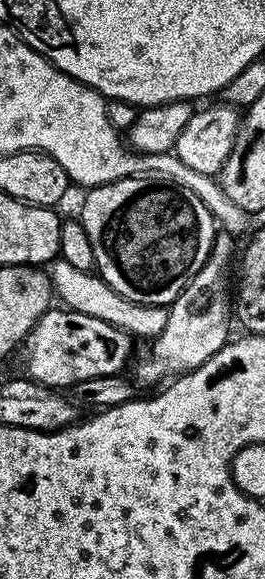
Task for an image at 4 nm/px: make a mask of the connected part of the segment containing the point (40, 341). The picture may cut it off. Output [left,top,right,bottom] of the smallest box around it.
[21,306,133,390]

